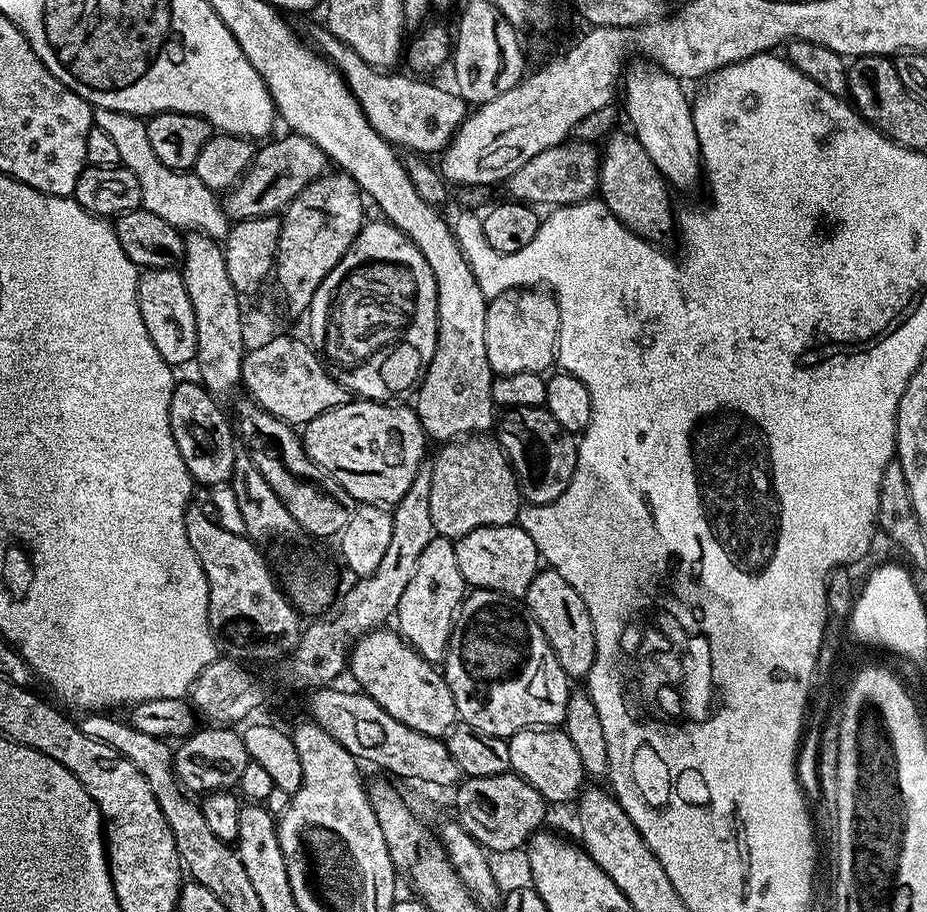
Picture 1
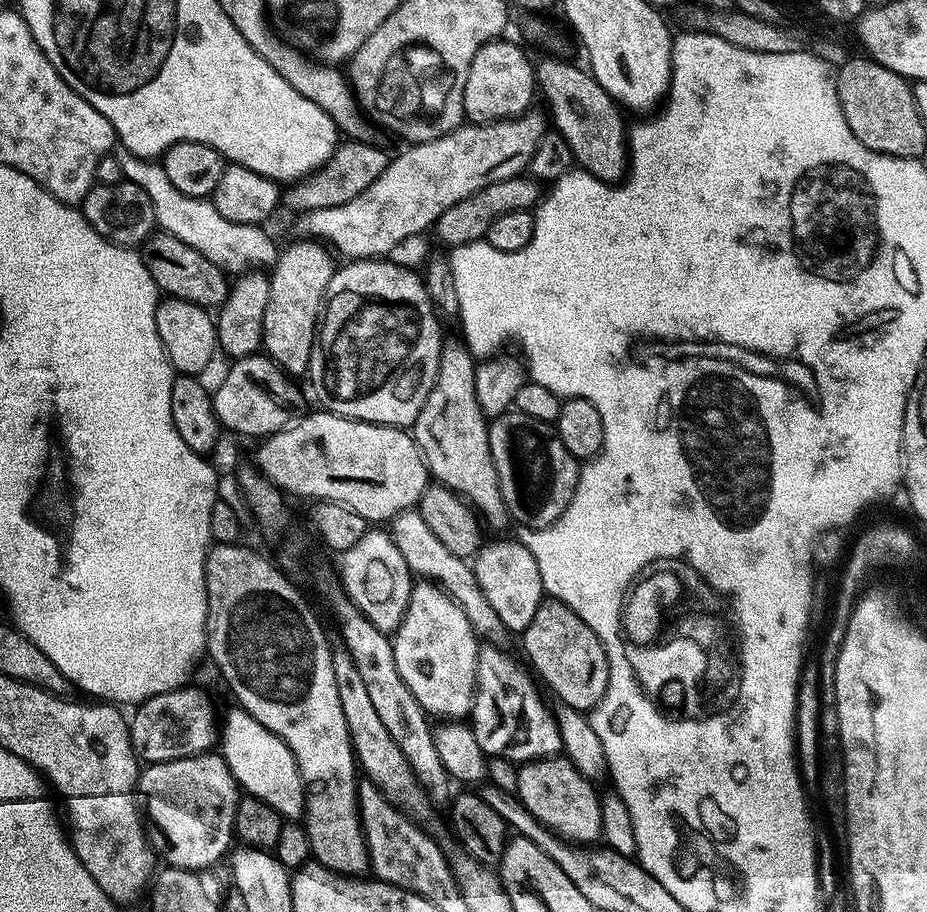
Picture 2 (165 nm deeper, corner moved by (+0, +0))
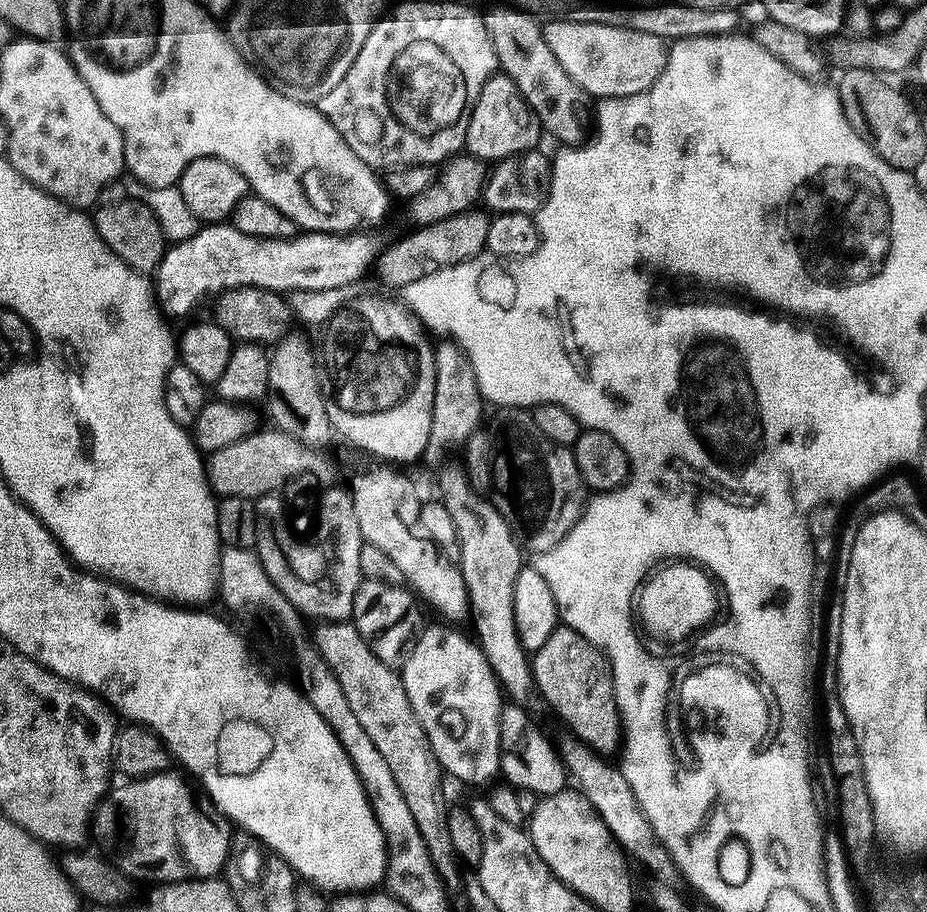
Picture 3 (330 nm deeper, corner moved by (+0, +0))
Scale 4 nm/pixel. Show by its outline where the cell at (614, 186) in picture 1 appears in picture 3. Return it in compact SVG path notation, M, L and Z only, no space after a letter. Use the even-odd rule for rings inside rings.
M507 8L508 10L496 10L485 15L488 33L495 42L495 54L499 69L518 86L519 92L526 98L527 104L539 121L541 129L556 140L562 142L564 146L580 146L585 143L586 122L590 120L590 110L586 108L588 95L583 89L564 72L560 61L556 59L550 46L546 44L543 37L542 26L531 13L516 8Z

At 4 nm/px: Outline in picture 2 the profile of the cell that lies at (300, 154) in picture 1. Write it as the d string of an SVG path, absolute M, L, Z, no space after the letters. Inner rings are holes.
M348 140L344 143L337 147L335 154L319 172L303 182L293 183L289 187L292 189L283 193L282 204L285 209L293 208L296 214L303 214L319 208L344 205L368 189L381 176L382 170L388 165L389 153L386 154L382 149L370 146L371 143L365 141Z

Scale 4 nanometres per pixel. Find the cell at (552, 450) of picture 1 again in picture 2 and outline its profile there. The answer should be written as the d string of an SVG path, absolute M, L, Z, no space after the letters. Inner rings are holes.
M515 410L504 412L489 423L488 441L509 517L528 530L548 528L574 498L581 469L576 457L562 446L553 425Z

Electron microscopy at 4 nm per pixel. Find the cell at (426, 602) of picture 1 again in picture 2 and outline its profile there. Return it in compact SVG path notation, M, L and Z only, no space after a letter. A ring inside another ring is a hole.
M413 583L406 614L391 643L398 674L429 717L460 722L471 713L481 645L464 611L437 584Z

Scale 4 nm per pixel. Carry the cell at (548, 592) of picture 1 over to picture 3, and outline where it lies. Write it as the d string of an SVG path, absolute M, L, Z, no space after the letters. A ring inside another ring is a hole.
M558 626L531 657L534 688L568 723L567 731L602 754L608 754L622 738L620 711L616 709L616 688L612 684L612 665L608 657L582 634Z

